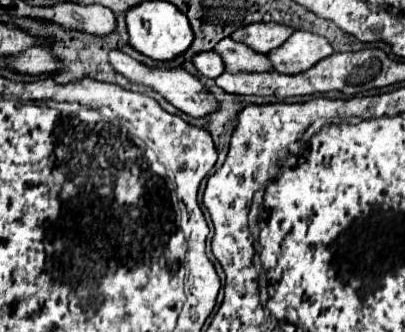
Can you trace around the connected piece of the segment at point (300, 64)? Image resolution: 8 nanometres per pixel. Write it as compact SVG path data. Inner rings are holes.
M295 30L279 48L271 50L267 58L277 72L297 74L311 68L329 54L333 54L333 48L327 38L305 30Z

